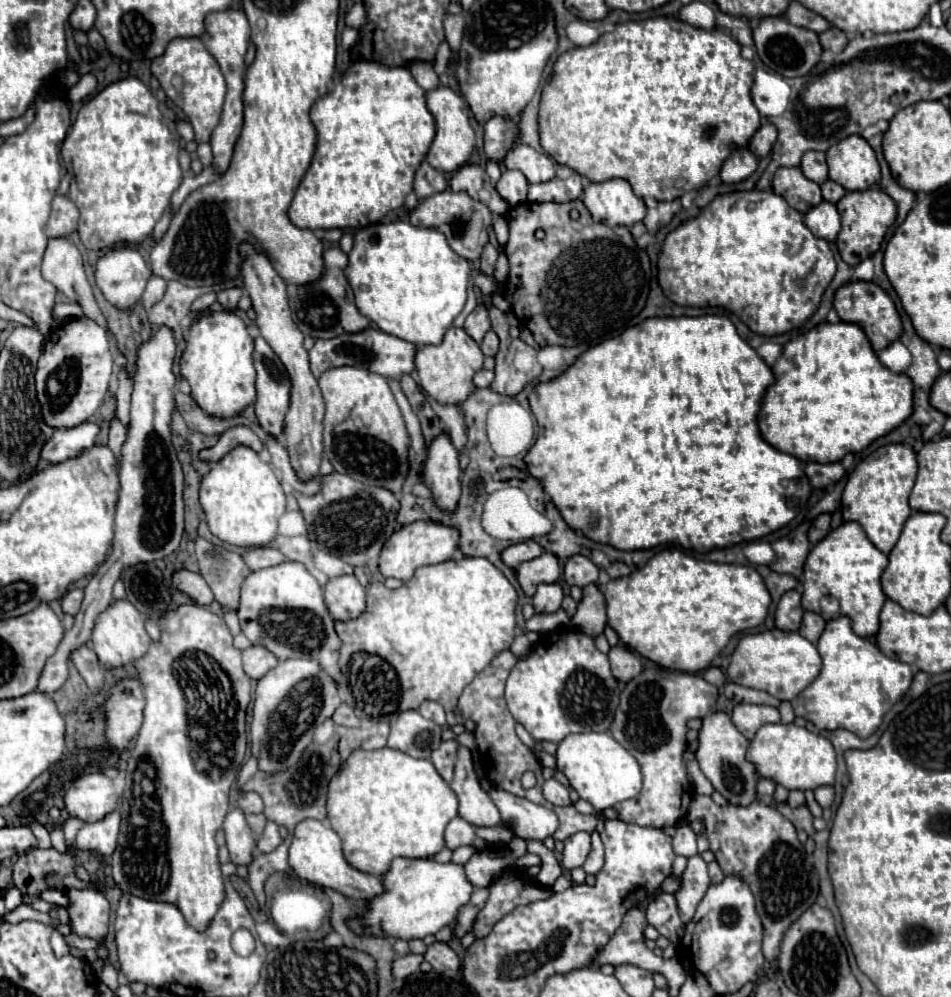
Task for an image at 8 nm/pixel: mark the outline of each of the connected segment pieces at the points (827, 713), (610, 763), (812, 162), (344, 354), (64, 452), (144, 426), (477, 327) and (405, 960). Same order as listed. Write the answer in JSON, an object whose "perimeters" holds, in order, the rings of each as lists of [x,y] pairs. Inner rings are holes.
{"perimeters":[[[[848,617],[828,621],[816,647],[822,657],[822,671],[810,687],[792,699],[794,713],[812,721],[820,731],[848,729],[858,737],[870,737],[880,727],[882,717],[910,689],[912,667],[886,657],[874,641],[858,637]]],[[[608,731],[606,733],[572,733],[556,753],[558,769],[568,777],[570,785],[596,811],[614,807],[620,801],[632,799],[642,789],[642,771],[632,753],[628,753]]],[[[808,151],[808,153],[802,157],[800,169],[802,169],[802,173],[804,173],[810,181],[822,185],[822,183],[828,179],[826,153],[822,153],[822,151]]],[[[368,327],[360,333],[346,333],[346,335],[338,335],[332,339],[318,339],[314,343],[314,347],[310,349],[310,367],[312,367],[314,377],[320,377],[324,371],[328,371],[332,367],[348,365],[348,367],[368,369],[386,379],[400,379],[402,375],[414,371],[414,355],[416,355],[414,343],[388,335],[380,329]]],[[[84,423],[72,429],[56,429],[52,437],[44,443],[40,459],[48,463],[60,463],[70,457],[76,457],[82,449],[88,449],[96,443],[98,433],[100,429],[96,423]]],[[[160,325],[152,331],[148,341],[138,347],[136,353],[136,369],[132,377],[132,401],[130,401],[130,423],[126,431],[126,441],[122,445],[122,463],[120,463],[120,497],[116,507],[116,537],[112,545],[110,557],[100,565],[96,575],[84,589],[82,609],[76,615],[74,627],[64,633],[64,639],[58,645],[58,651],[46,661],[44,673],[40,675],[38,691],[52,695],[60,689],[68,677],[68,661],[70,653],[90,641],[94,623],[98,615],[110,605],[112,587],[118,581],[120,573],[128,565],[136,565],[140,561],[152,563],[158,561],[174,549],[184,533],[184,503],[182,503],[182,469],[176,459],[176,451],[172,445],[170,421],[174,403],[174,383],[176,375],[172,373],[176,355],[174,331],[166,325]]],[[[476,305],[476,309],[466,317],[464,321],[464,331],[476,341],[480,343],[482,337],[490,331],[490,319],[488,319],[488,309],[486,305]]],[[[410,953],[406,957],[398,957],[392,973],[394,973],[396,979],[404,979],[404,977],[416,973],[422,961],[424,961],[424,955],[414,955],[414,953]]]]}

